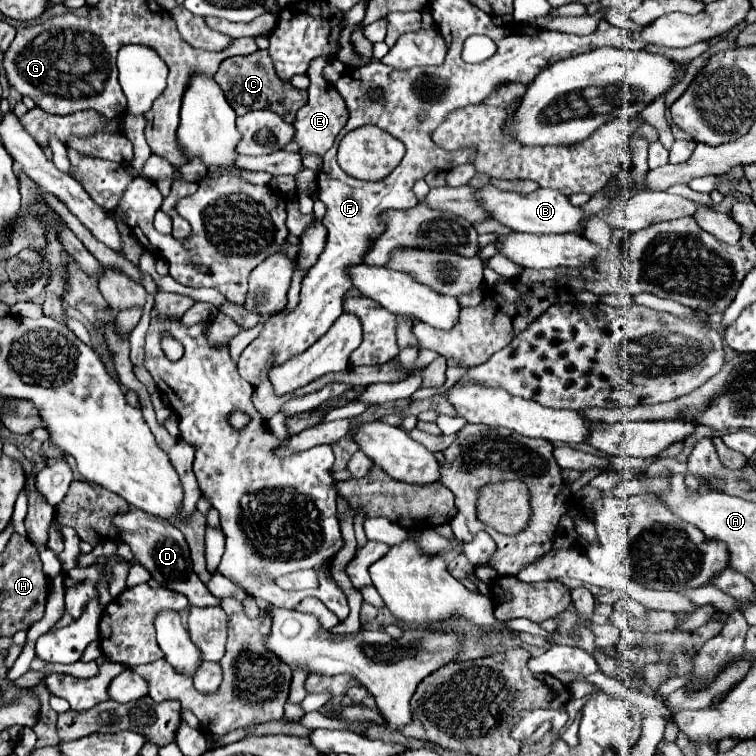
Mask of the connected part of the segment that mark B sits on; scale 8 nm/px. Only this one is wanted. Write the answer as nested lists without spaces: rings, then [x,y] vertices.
[[[486,185],[482,189],[476,189],[476,195],[482,203],[482,207],[492,213],[492,217],[504,225],[508,225],[514,231],[522,231],[522,233],[584,233],[582,229],[582,219],[584,219],[584,211],[580,207],[574,207],[566,195],[562,195],[560,191],[552,191],[552,189],[538,189],[534,193],[528,195],[520,195],[520,193],[504,193],[498,191],[492,185]]]

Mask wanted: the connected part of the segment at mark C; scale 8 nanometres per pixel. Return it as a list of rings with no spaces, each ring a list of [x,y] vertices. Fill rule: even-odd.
[[[256,51],[246,57],[226,59],[220,65],[214,81],[218,81],[220,89],[224,91],[226,101],[232,105],[236,115],[244,115],[254,109],[270,109],[270,111],[278,113],[286,123],[294,123],[296,111],[300,107],[304,107],[304,103],[308,101],[306,91],[300,91],[292,83],[284,83],[276,77],[276,71],[274,71],[268,51]]]

